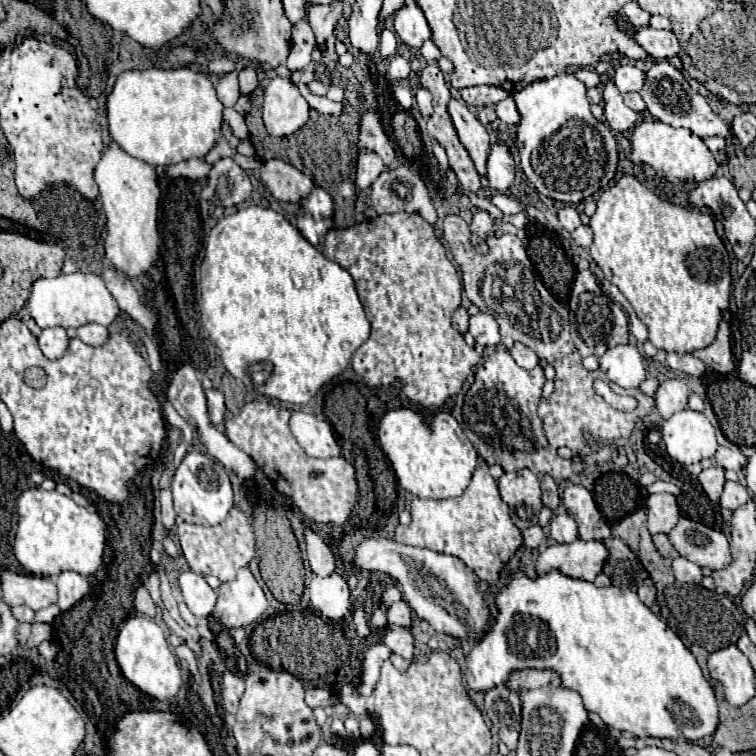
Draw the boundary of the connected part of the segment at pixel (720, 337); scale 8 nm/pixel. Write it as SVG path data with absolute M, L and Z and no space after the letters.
M723 320L719 324L719 332L713 344L709 344L707 348L695 350L693 352L695 358L699 358L705 366L709 366L715 372L727 374L735 368L735 358L731 354L731 332L729 332L729 324Z

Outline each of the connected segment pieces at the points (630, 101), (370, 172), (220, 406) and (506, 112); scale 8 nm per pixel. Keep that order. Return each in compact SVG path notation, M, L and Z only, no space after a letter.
M629 92L629 94L625 94L623 96L625 98L625 104L631 108L631 110L635 110L635 112L645 112L645 102L643 102L643 98L639 96L639 92Z
M359 152L359 162L357 162L357 180L355 184L365 190L373 184L373 180L379 178L379 174L385 170L381 158L375 152Z
M205 390L207 394L207 406L209 406L209 416L211 422L217 426L225 420L225 404L223 404L223 394L219 390Z
M513 96L503 98L501 102L497 102L497 116L505 122L505 124L513 124L517 126L517 122L521 122L521 114L513 102Z

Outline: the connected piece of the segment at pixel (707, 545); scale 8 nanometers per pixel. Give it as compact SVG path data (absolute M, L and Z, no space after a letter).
M679 518L677 526L667 534L679 556L707 566L711 570L721 570L731 564L729 540L721 530L705 524L697 524L689 518Z

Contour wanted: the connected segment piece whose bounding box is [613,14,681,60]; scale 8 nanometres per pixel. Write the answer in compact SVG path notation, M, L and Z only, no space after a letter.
M613 14L613 20L621 30L625 30L647 54L653 54L657 60L677 56L681 50L677 36L671 30L655 30L651 26L635 26L625 14Z

